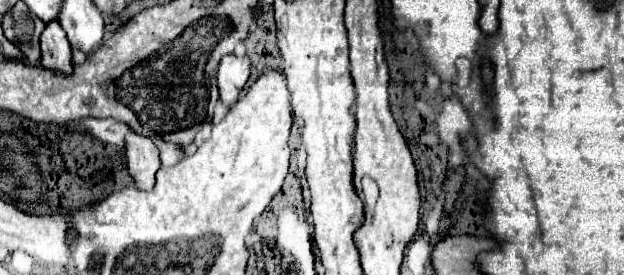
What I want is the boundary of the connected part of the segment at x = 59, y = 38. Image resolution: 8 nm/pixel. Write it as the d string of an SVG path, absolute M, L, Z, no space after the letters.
M58 21L46 25L44 33L40 35L40 47L40 63L44 69L52 69L56 73L72 73L72 47Z

